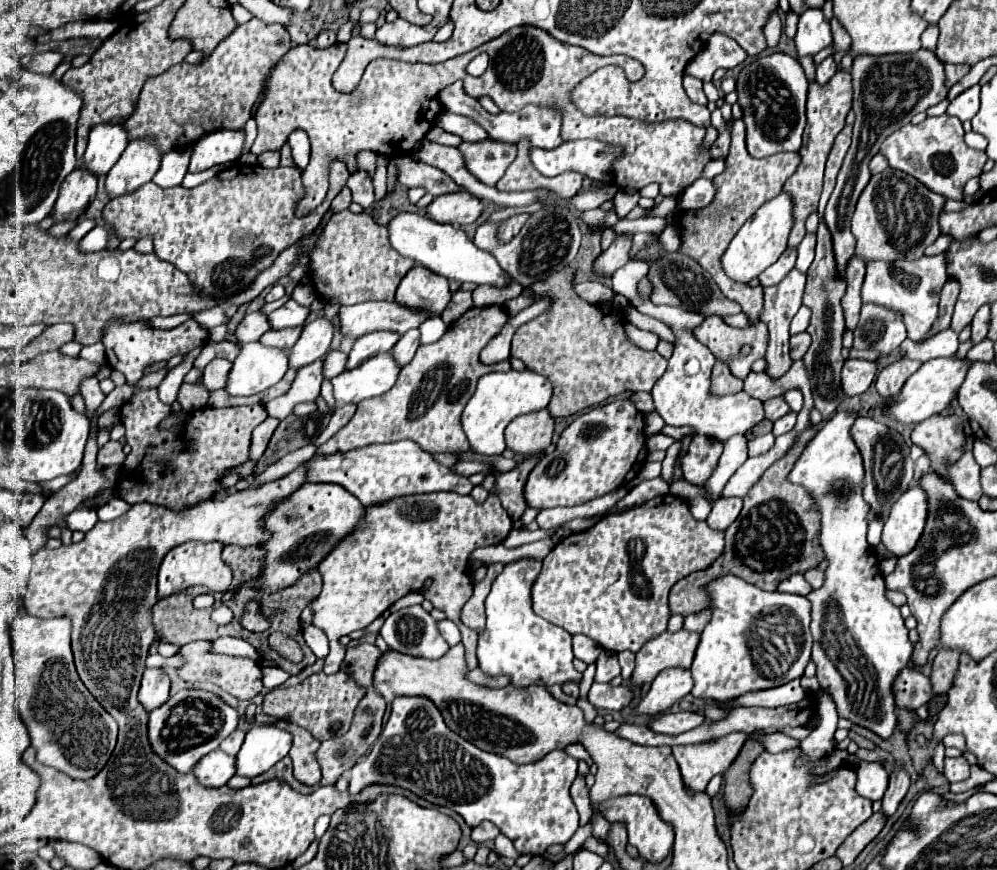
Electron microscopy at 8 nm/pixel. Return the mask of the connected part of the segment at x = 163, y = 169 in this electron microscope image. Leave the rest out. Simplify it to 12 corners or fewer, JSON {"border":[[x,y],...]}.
{"border":[[192,146],[164,154],[154,180],[178,186],[188,172]]}

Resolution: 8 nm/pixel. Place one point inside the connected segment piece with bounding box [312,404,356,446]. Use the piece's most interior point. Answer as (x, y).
(342, 414)

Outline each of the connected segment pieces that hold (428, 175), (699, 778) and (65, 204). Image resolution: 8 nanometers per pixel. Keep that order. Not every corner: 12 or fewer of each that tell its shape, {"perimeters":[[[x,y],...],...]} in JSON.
{"perimeters":[[[408,154],[392,162],[398,182],[422,186],[434,196],[460,190],[448,174],[414,162]],[[746,734],[674,746],[686,790],[704,792],[730,768]],[[76,168],[62,182],[56,222],[78,220],[96,196],[96,176]]]}

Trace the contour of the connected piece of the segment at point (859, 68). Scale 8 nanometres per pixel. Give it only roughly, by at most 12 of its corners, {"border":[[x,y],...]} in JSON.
{"border":[[926,48],[856,54],[852,146],[824,212],[838,278],[856,238],[868,162],[886,136],[948,94]]}

